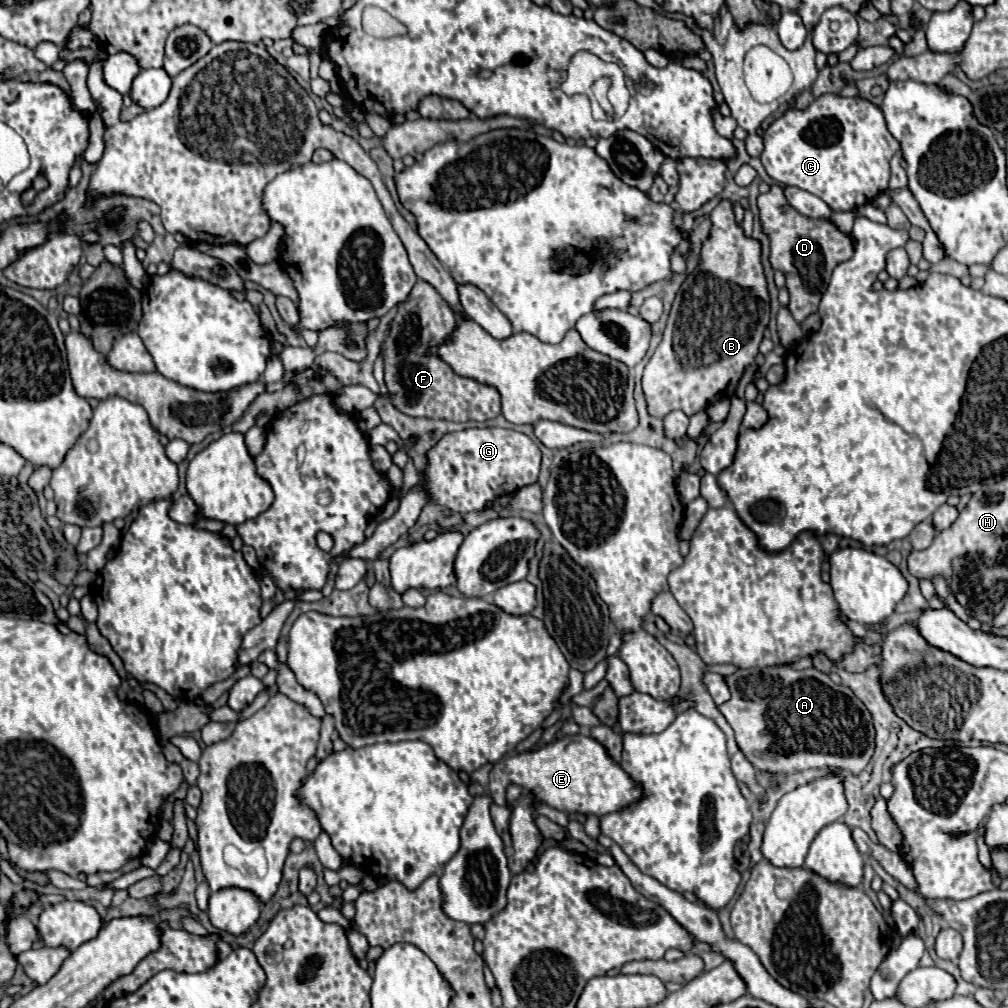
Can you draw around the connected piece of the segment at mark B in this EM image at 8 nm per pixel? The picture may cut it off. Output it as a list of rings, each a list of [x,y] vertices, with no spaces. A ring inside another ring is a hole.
[[[722,200],[712,210],[710,220],[712,228],[708,240],[704,240],[700,250],[700,264],[686,276],[684,284],[680,286],[670,310],[664,338],[644,368],[642,388],[648,402],[648,412],[656,418],[666,416],[672,410],[682,410],[692,416],[694,412],[708,408],[722,398],[730,398],[736,392],[746,366],[754,364],[764,330],[768,328],[770,296],[760,262],[760,242],[744,234],[742,226],[736,222],[732,202],[728,200]]]

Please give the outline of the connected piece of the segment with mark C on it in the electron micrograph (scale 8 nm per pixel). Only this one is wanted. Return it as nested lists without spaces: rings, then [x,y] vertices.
[[[824,94],[816,98],[806,110],[788,110],[764,132],[764,152],[760,156],[766,172],[780,186],[796,186],[824,200],[834,212],[850,212],[868,202],[888,188],[890,158],[898,152],[898,142],[886,128],[880,108],[854,98],[840,98],[836,94]]]

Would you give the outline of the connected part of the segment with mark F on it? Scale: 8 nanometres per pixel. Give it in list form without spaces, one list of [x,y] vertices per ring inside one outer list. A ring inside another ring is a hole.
[[[418,280],[406,302],[396,308],[390,332],[382,344],[384,358],[384,384],[390,394],[390,404],[412,418],[434,418],[434,420],[490,420],[500,414],[500,394],[488,384],[460,376],[438,356],[440,344],[456,330],[456,316],[440,294]]]

